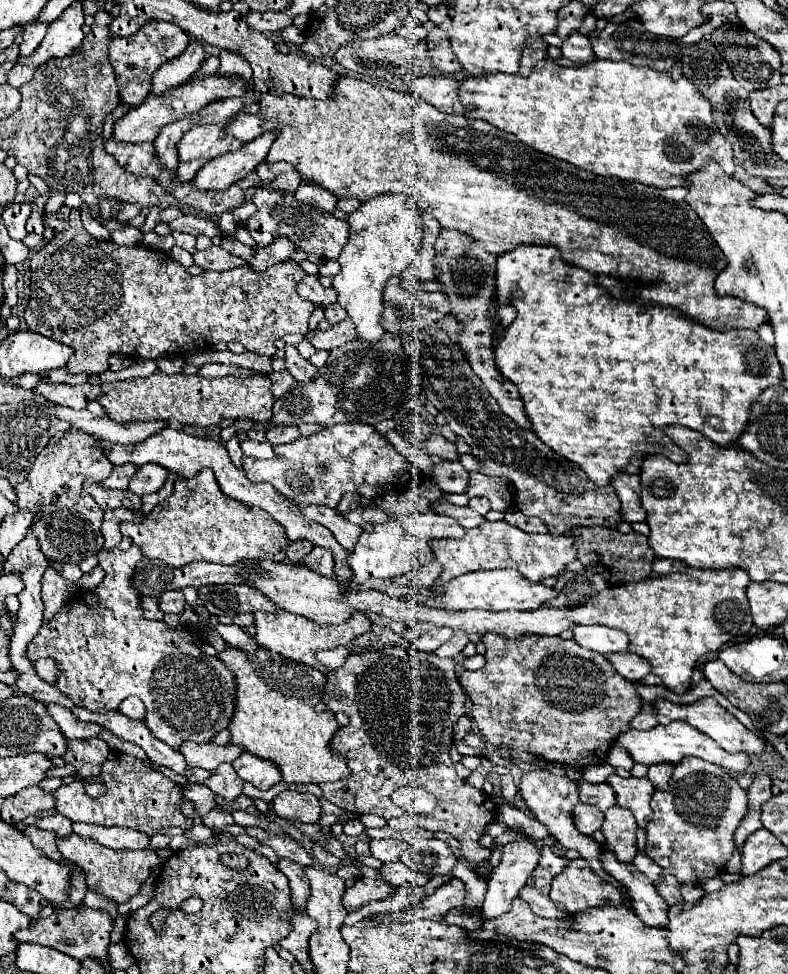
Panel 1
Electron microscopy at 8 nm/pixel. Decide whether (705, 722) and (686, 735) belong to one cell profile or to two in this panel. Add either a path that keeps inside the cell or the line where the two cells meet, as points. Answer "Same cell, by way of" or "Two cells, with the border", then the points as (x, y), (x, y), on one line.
Two cells, with the border (659, 723), (667, 726), (673, 723), (673, 721), (687, 722), (700, 732), (707, 734), (712, 740), (715, 740), (718, 746), (731, 753)

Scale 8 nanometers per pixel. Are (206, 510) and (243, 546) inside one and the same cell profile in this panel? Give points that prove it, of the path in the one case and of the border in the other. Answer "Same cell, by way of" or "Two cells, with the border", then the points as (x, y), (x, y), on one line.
Same cell, by way of (223, 525)

